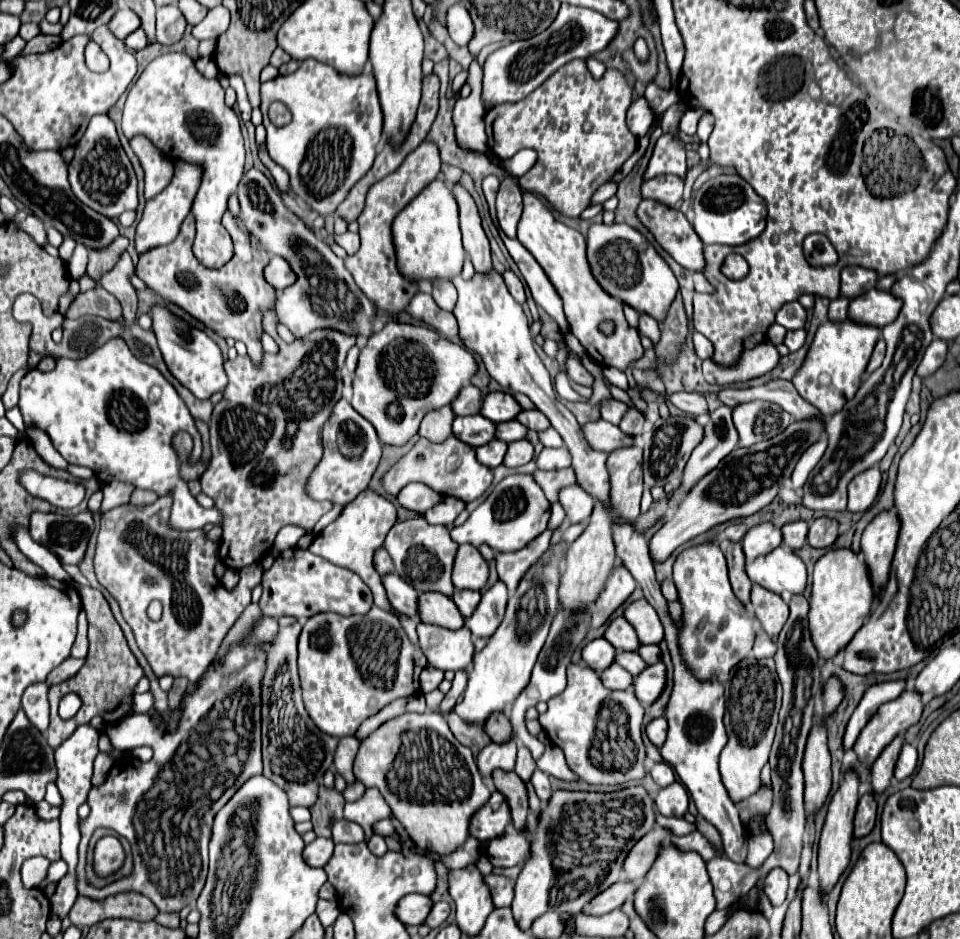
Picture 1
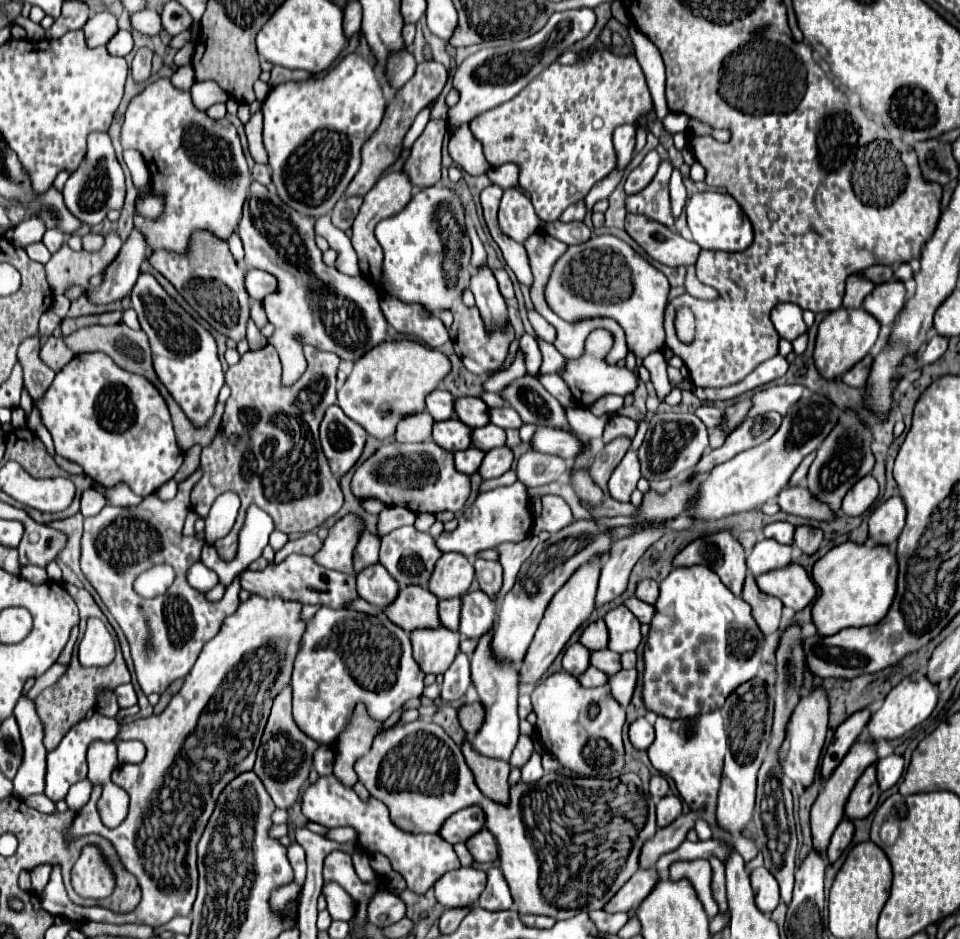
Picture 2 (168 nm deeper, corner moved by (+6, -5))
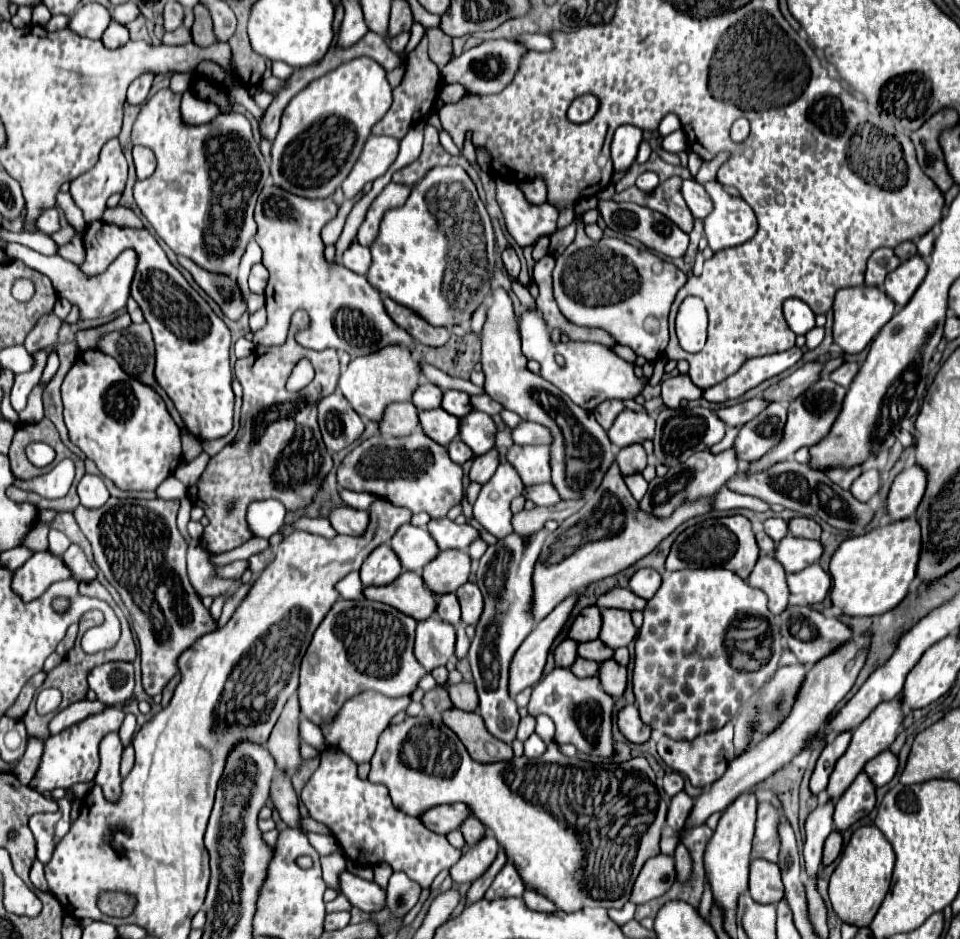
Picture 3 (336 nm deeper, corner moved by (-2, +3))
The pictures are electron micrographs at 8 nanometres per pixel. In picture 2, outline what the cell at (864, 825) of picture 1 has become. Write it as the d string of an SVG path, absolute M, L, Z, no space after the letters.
M842 820L842 822L838 824L838 828L834 830L832 840L830 840L830 844L828 844L828 850L826 850L828 864L834 864L834 862L840 858L840 854L844 852L844 848L846 848L846 846L850 844L850 840L852 840L852 834L854 834L852 822Z

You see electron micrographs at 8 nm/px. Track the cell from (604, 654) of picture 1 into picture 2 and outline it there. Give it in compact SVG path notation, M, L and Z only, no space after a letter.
M570 644L564 652L564 658L562 658L562 668L564 672L572 674L572 676L580 676L586 668L588 668L588 658L590 658L590 652L580 646L580 644Z

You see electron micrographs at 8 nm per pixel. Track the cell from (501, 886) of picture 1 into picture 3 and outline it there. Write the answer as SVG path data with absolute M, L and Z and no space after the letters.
M506 862L504 868L494 878L494 882L488 888L488 892L484 894L484 898L494 900L494 898L506 898L506 896L522 896L524 890L526 888L522 884L520 874L516 872L516 868L510 862Z

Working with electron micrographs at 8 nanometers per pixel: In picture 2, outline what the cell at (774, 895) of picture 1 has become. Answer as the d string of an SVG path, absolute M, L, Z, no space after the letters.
M760 866L752 870L750 884L754 890L754 902L758 910L764 914L770 914L780 902L780 892L778 892L778 884L774 882L774 876L770 876L764 866Z

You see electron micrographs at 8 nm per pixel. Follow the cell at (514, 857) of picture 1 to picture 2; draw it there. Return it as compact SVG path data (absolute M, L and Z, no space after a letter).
M482 828L474 836L470 836L466 840L466 848L470 850L470 854L474 856L476 862L494 862L498 858L494 836L486 828Z

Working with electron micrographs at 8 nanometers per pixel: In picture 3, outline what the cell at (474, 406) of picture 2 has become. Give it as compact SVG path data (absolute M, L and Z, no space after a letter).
M446 390L442 398L442 408L458 418L464 418L474 410L474 406L470 406L470 396L460 390Z

